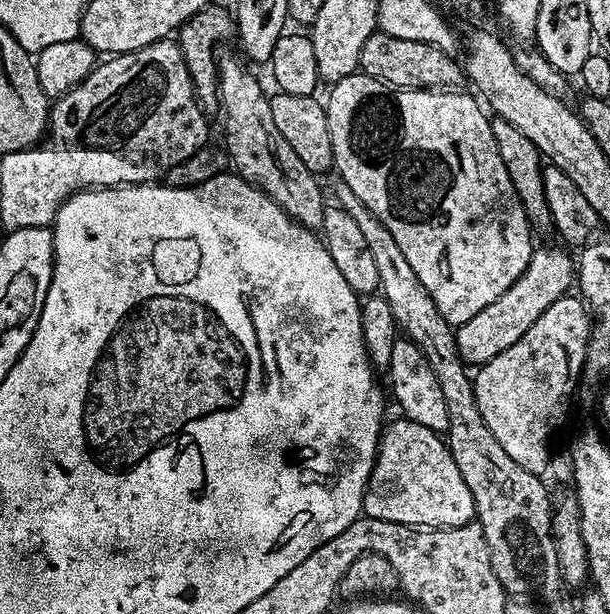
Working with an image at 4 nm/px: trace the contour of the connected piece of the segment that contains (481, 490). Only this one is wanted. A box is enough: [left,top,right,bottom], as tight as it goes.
[335,184,564,598]

